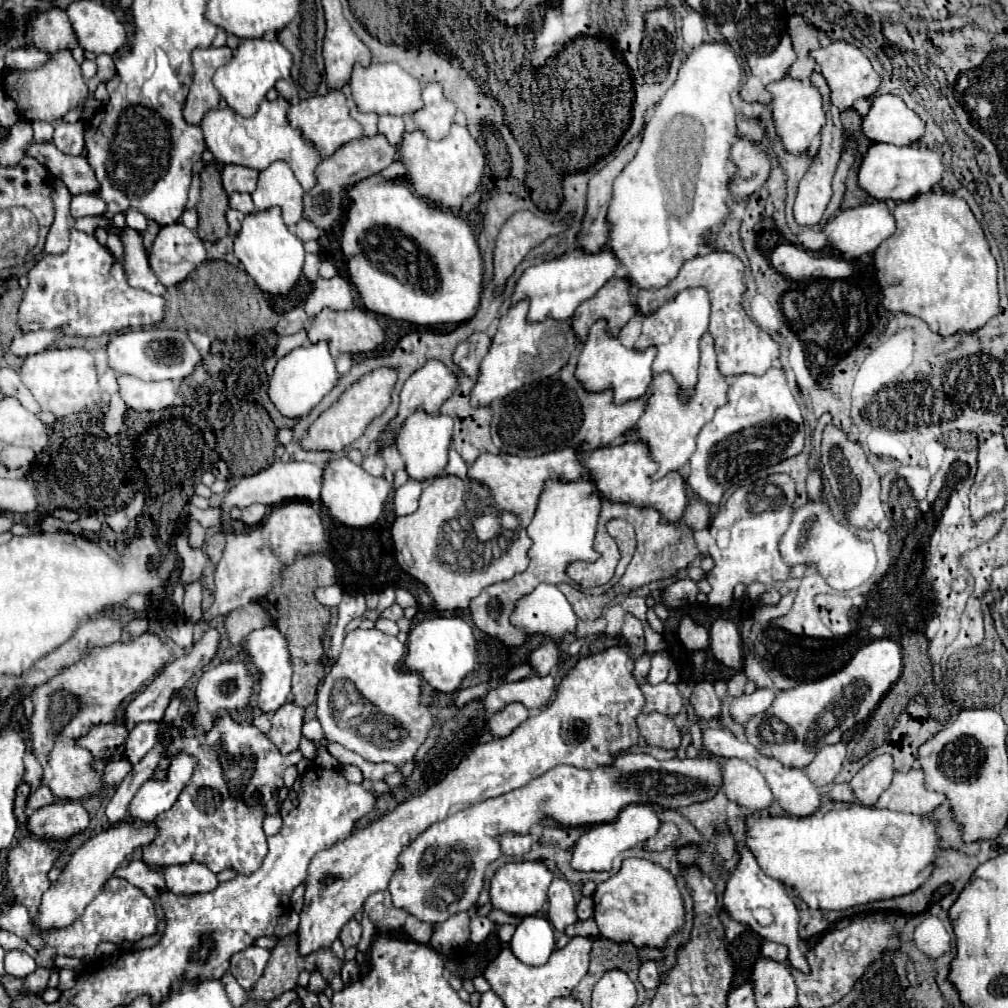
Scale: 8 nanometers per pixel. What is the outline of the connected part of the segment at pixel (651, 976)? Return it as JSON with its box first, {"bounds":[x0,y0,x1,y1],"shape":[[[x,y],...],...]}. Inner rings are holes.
{"bounds":[639,961,661,991],"shape":[[[653,961],[643,963],[643,965],[639,967],[639,981],[641,981],[641,985],[643,985],[647,991],[655,991],[655,987],[661,983],[657,965],[655,965]]]}

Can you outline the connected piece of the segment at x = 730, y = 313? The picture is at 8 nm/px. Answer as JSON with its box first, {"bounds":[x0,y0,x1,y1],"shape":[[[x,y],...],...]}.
{"bounds":[635,251,779,377],"shape":[[[713,251],[707,255],[699,255],[691,261],[687,261],[679,275],[667,283],[661,289],[649,291],[649,289],[639,289],[635,295],[639,313],[647,315],[659,309],[665,301],[671,301],[681,289],[689,287],[705,287],[711,297],[711,323],[709,323],[709,333],[715,339],[715,351],[717,351],[717,361],[719,361],[719,371],[727,377],[741,375],[741,373],[751,373],[751,375],[763,375],[779,357],[779,343],[763,331],[759,325],[755,325],[749,315],[743,309],[743,293],[745,293],[745,265],[737,255],[731,255],[727,251]]]}

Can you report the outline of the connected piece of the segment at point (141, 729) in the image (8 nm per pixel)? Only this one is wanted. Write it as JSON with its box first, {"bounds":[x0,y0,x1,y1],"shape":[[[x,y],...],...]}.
{"bounds":[125,723,159,763],"shape":[[[137,723],[127,737],[125,757],[131,763],[139,763],[147,755],[147,751],[155,745],[157,735],[159,735],[159,723]]]}

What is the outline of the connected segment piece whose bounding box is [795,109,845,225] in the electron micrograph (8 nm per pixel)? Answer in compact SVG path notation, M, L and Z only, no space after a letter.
M827 109L827 123L821 131L821 145L819 145L817 157L813 159L811 169L805 173L805 177L799 183L799 193L797 193L797 201L795 201L795 221L799 225L817 225L823 219L823 213L831 201L831 179L839 165L843 145L845 145L845 133L843 133L843 129L837 129L833 125L831 113Z

